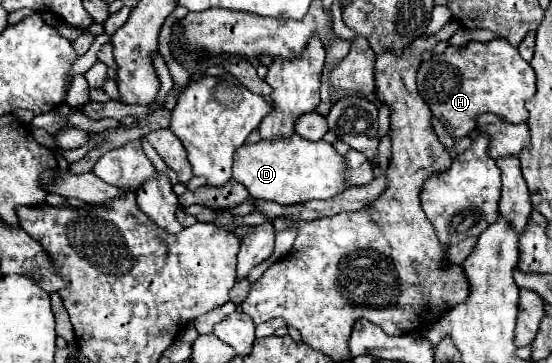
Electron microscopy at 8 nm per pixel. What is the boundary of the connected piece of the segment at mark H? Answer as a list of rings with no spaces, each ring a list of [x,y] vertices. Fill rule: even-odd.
[[[494,39],[488,43],[470,41],[464,47],[448,45],[444,53],[424,59],[418,69],[418,91],[422,99],[428,103],[432,115],[444,123],[448,135],[452,139],[458,139],[470,135],[476,129],[476,117],[480,113],[494,113],[500,115],[502,119],[508,119],[510,123],[526,123],[528,111],[524,103],[536,93],[536,75],[530,63],[520,59],[518,49],[512,47],[506,39]]]

